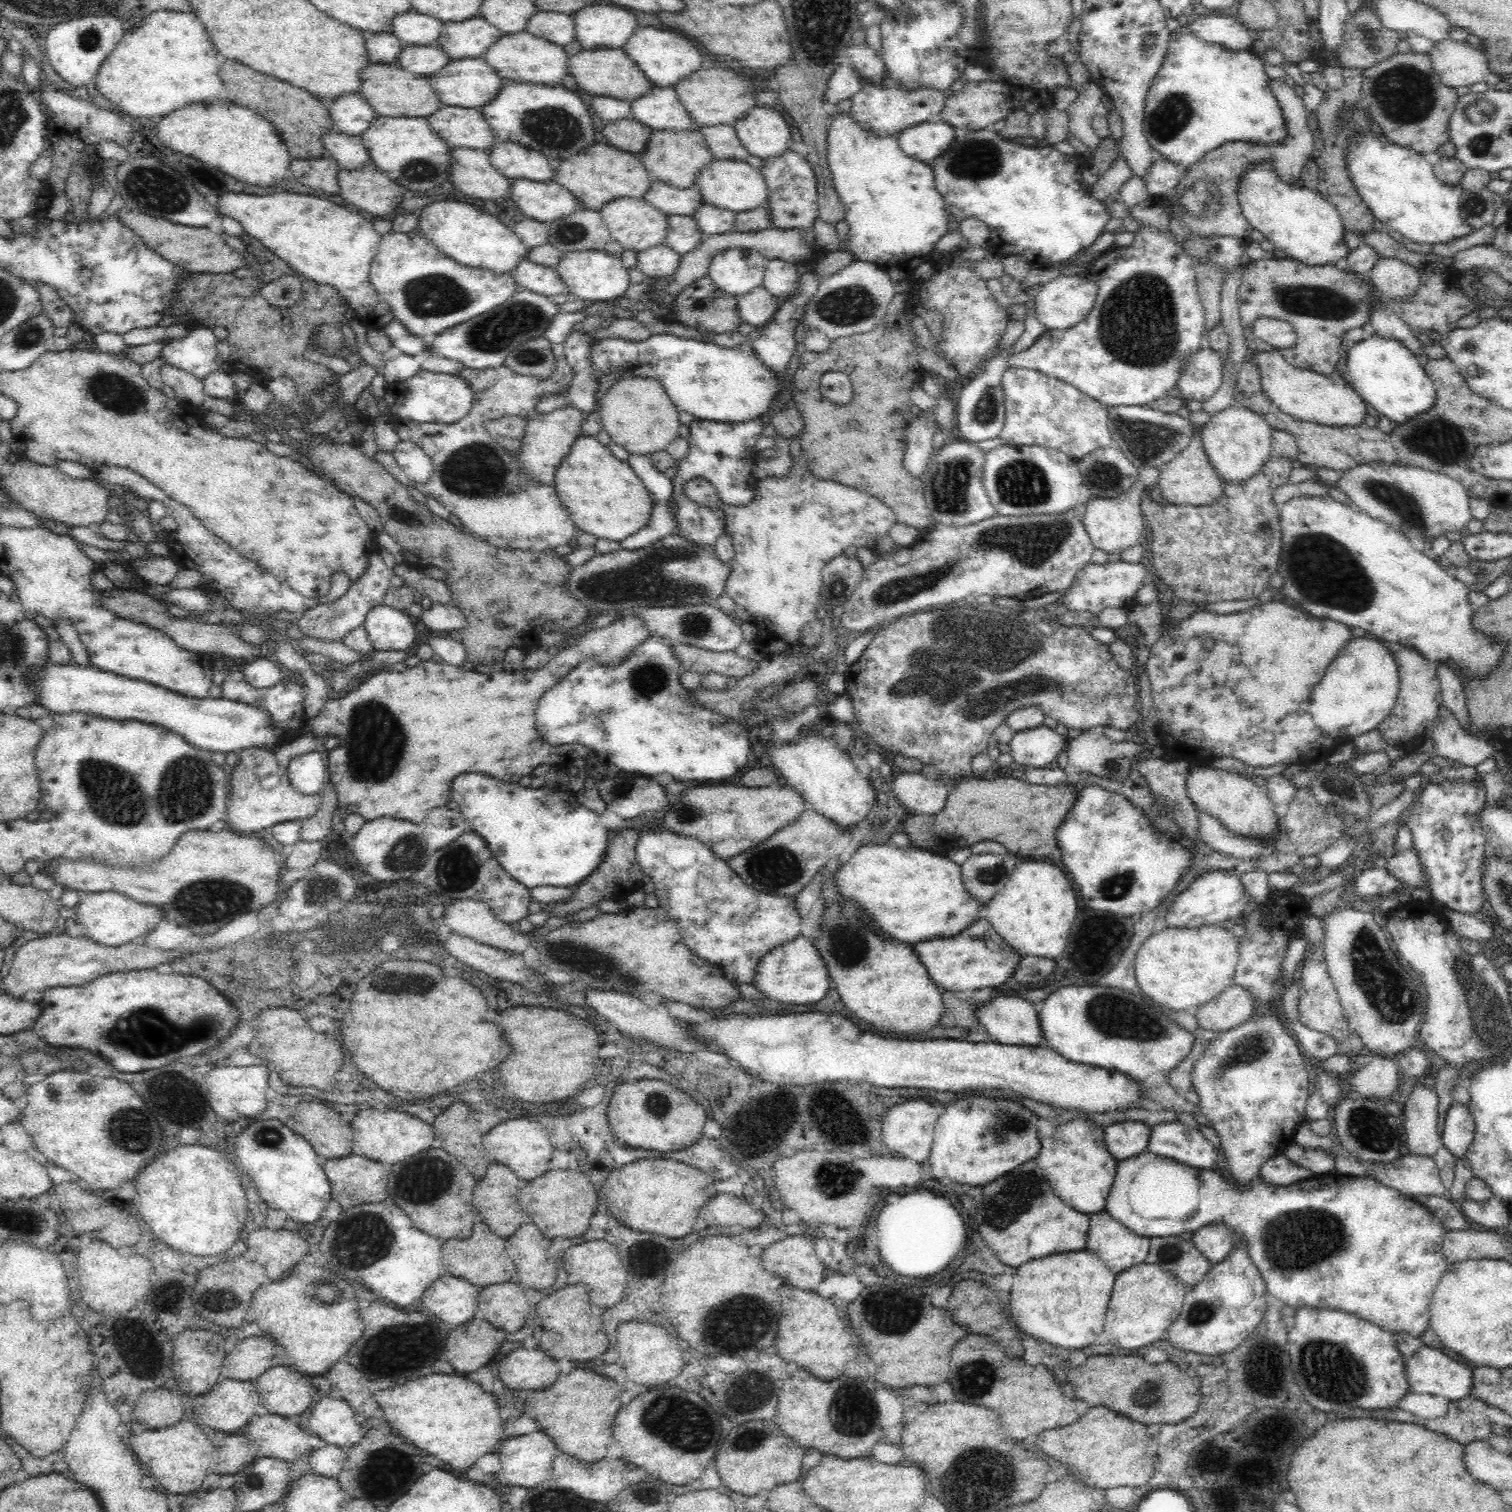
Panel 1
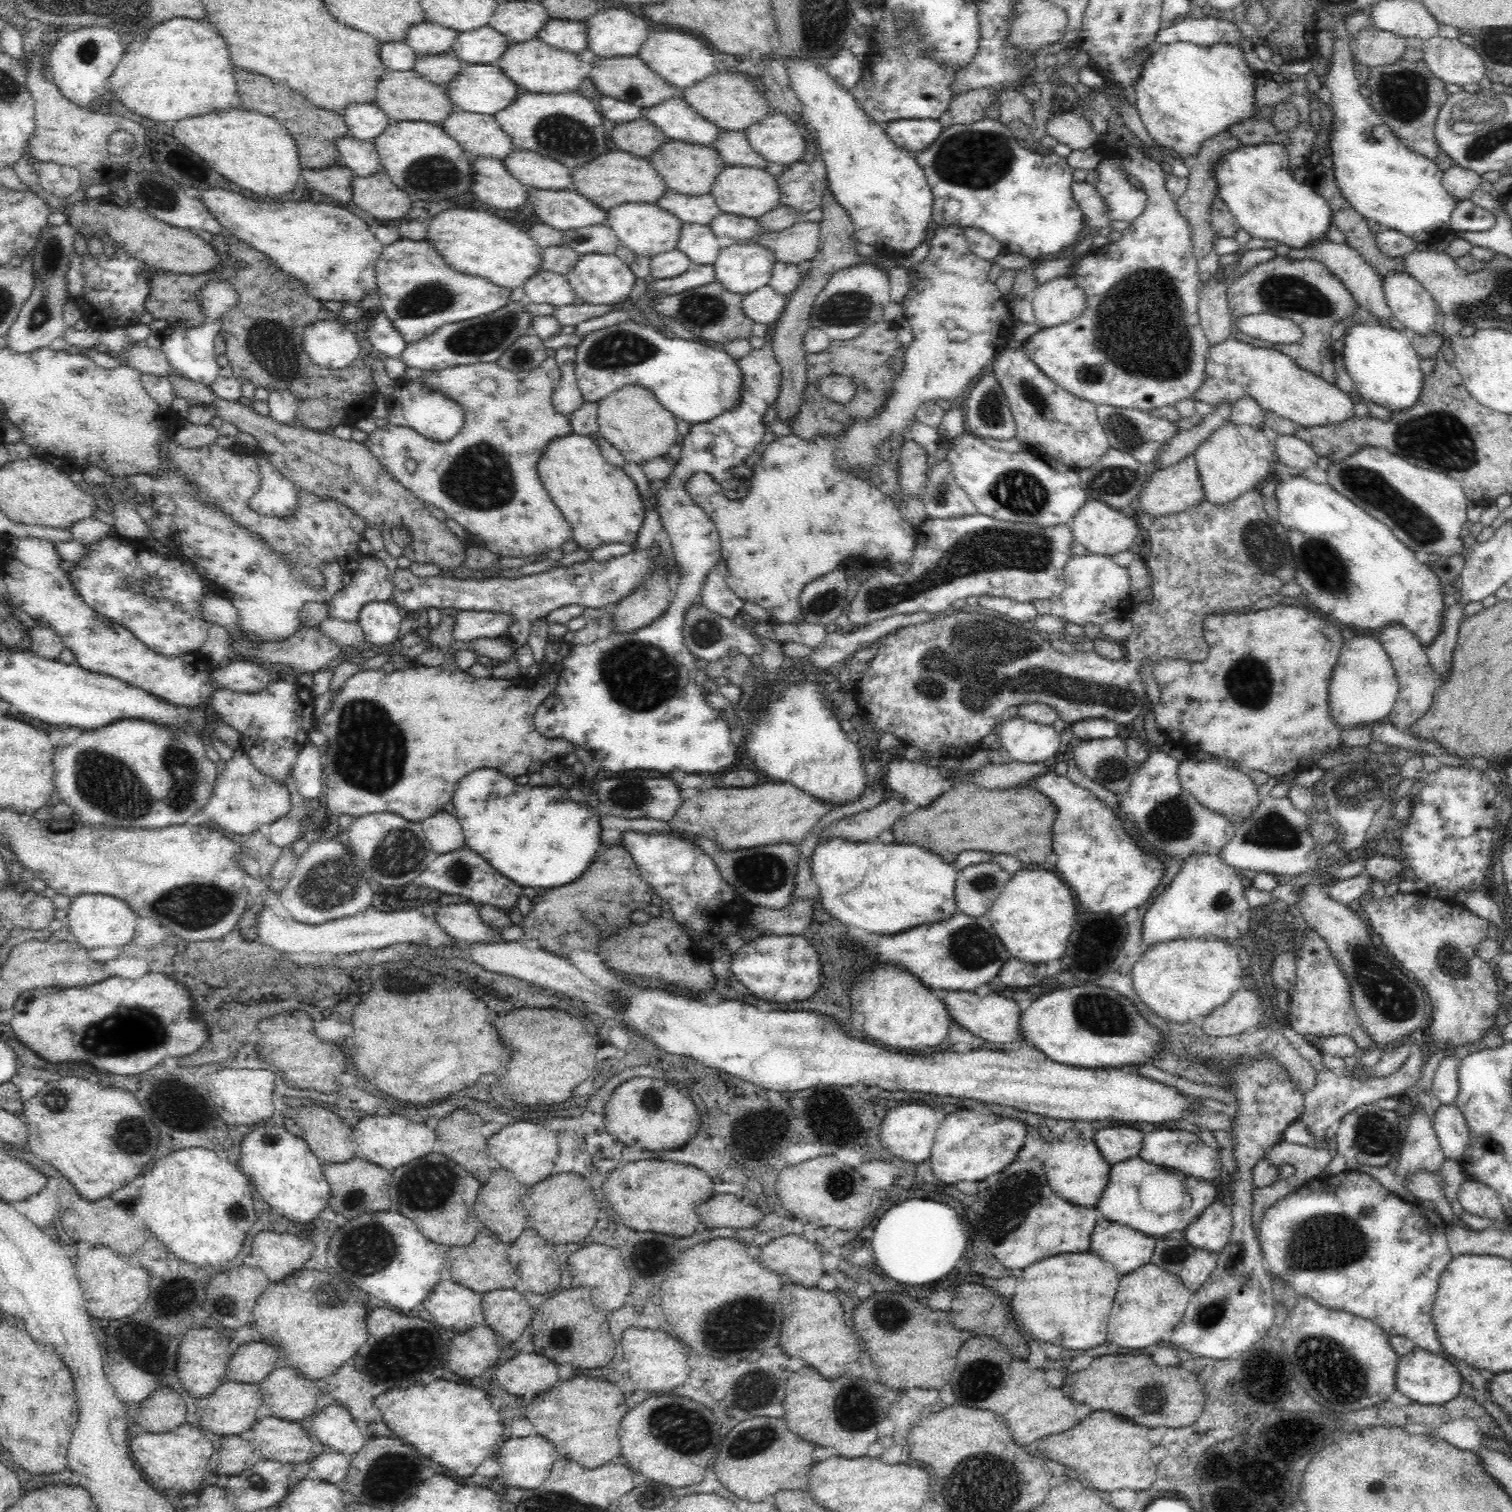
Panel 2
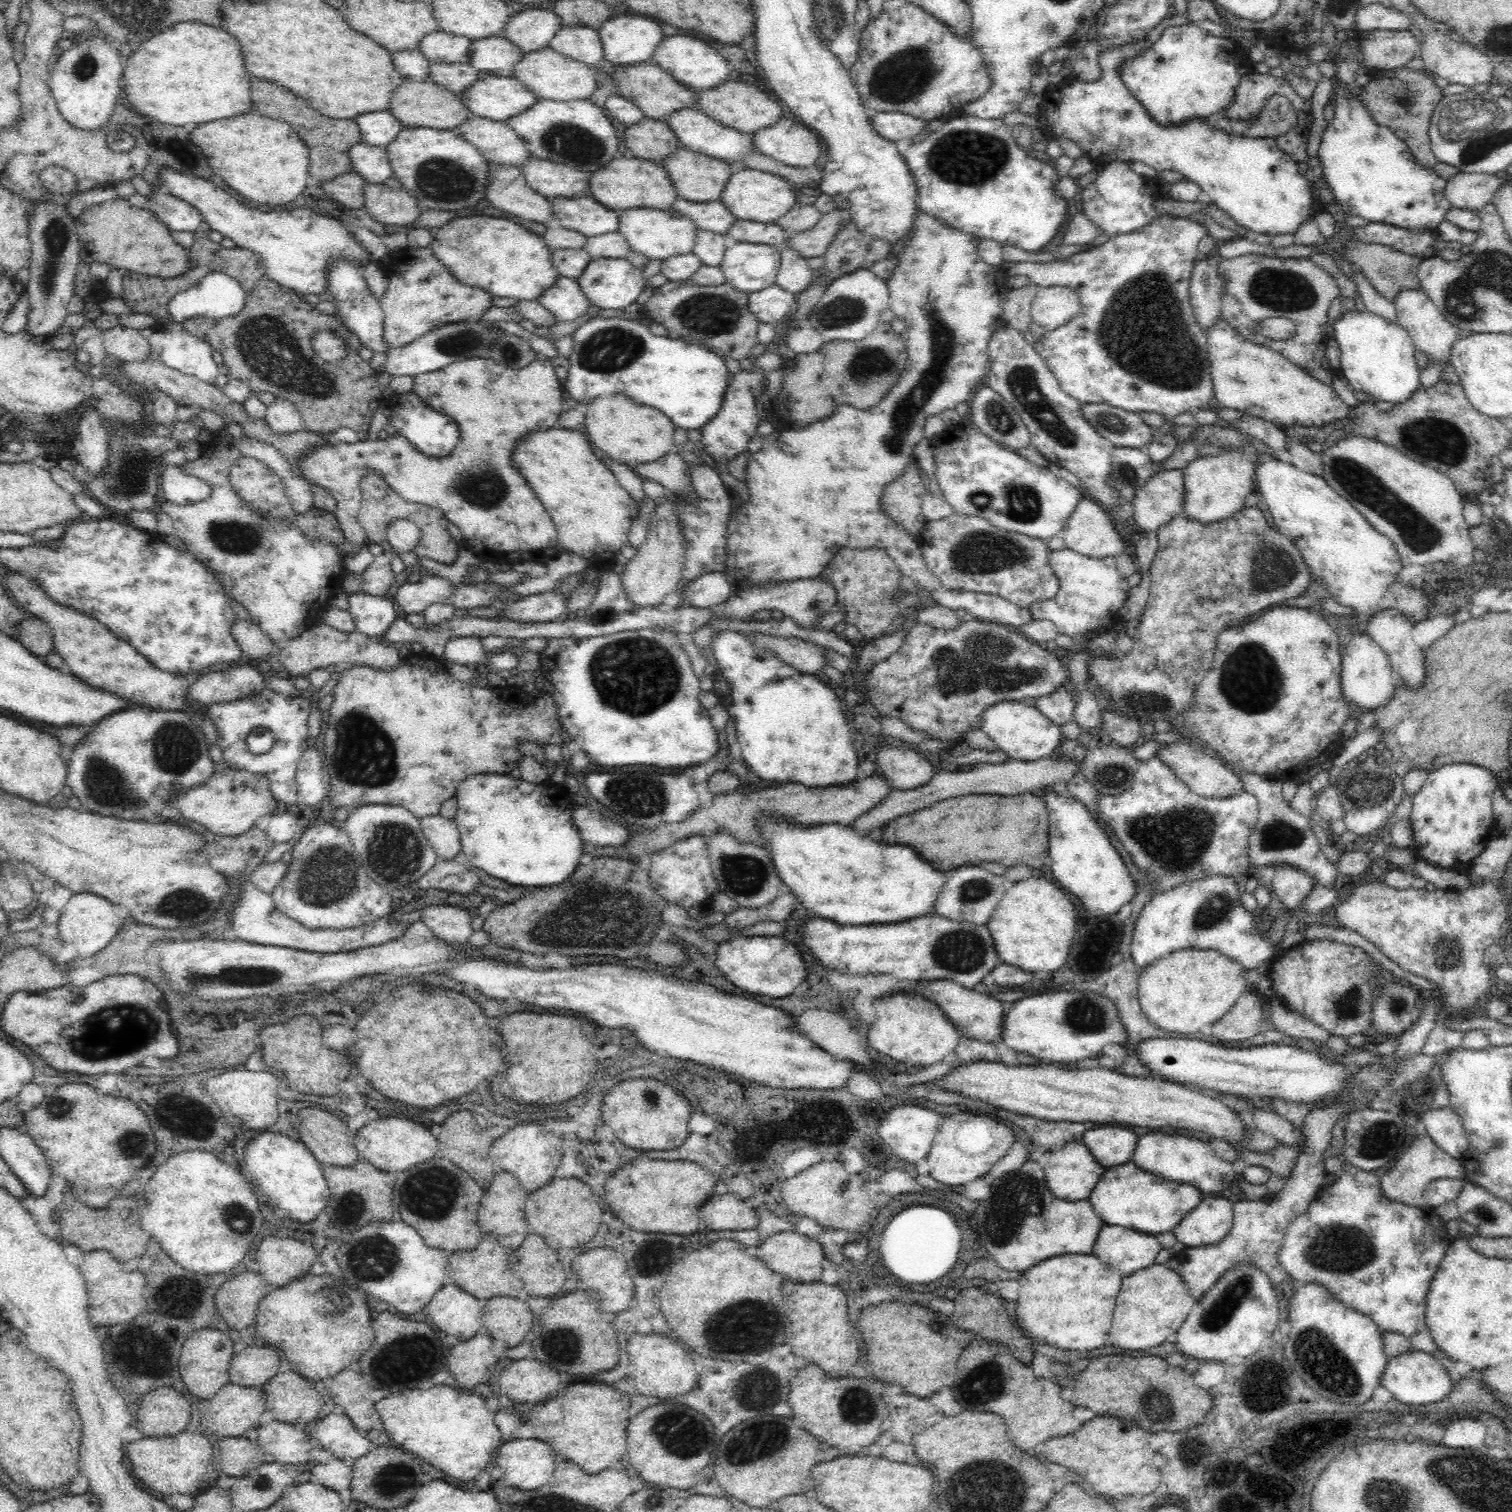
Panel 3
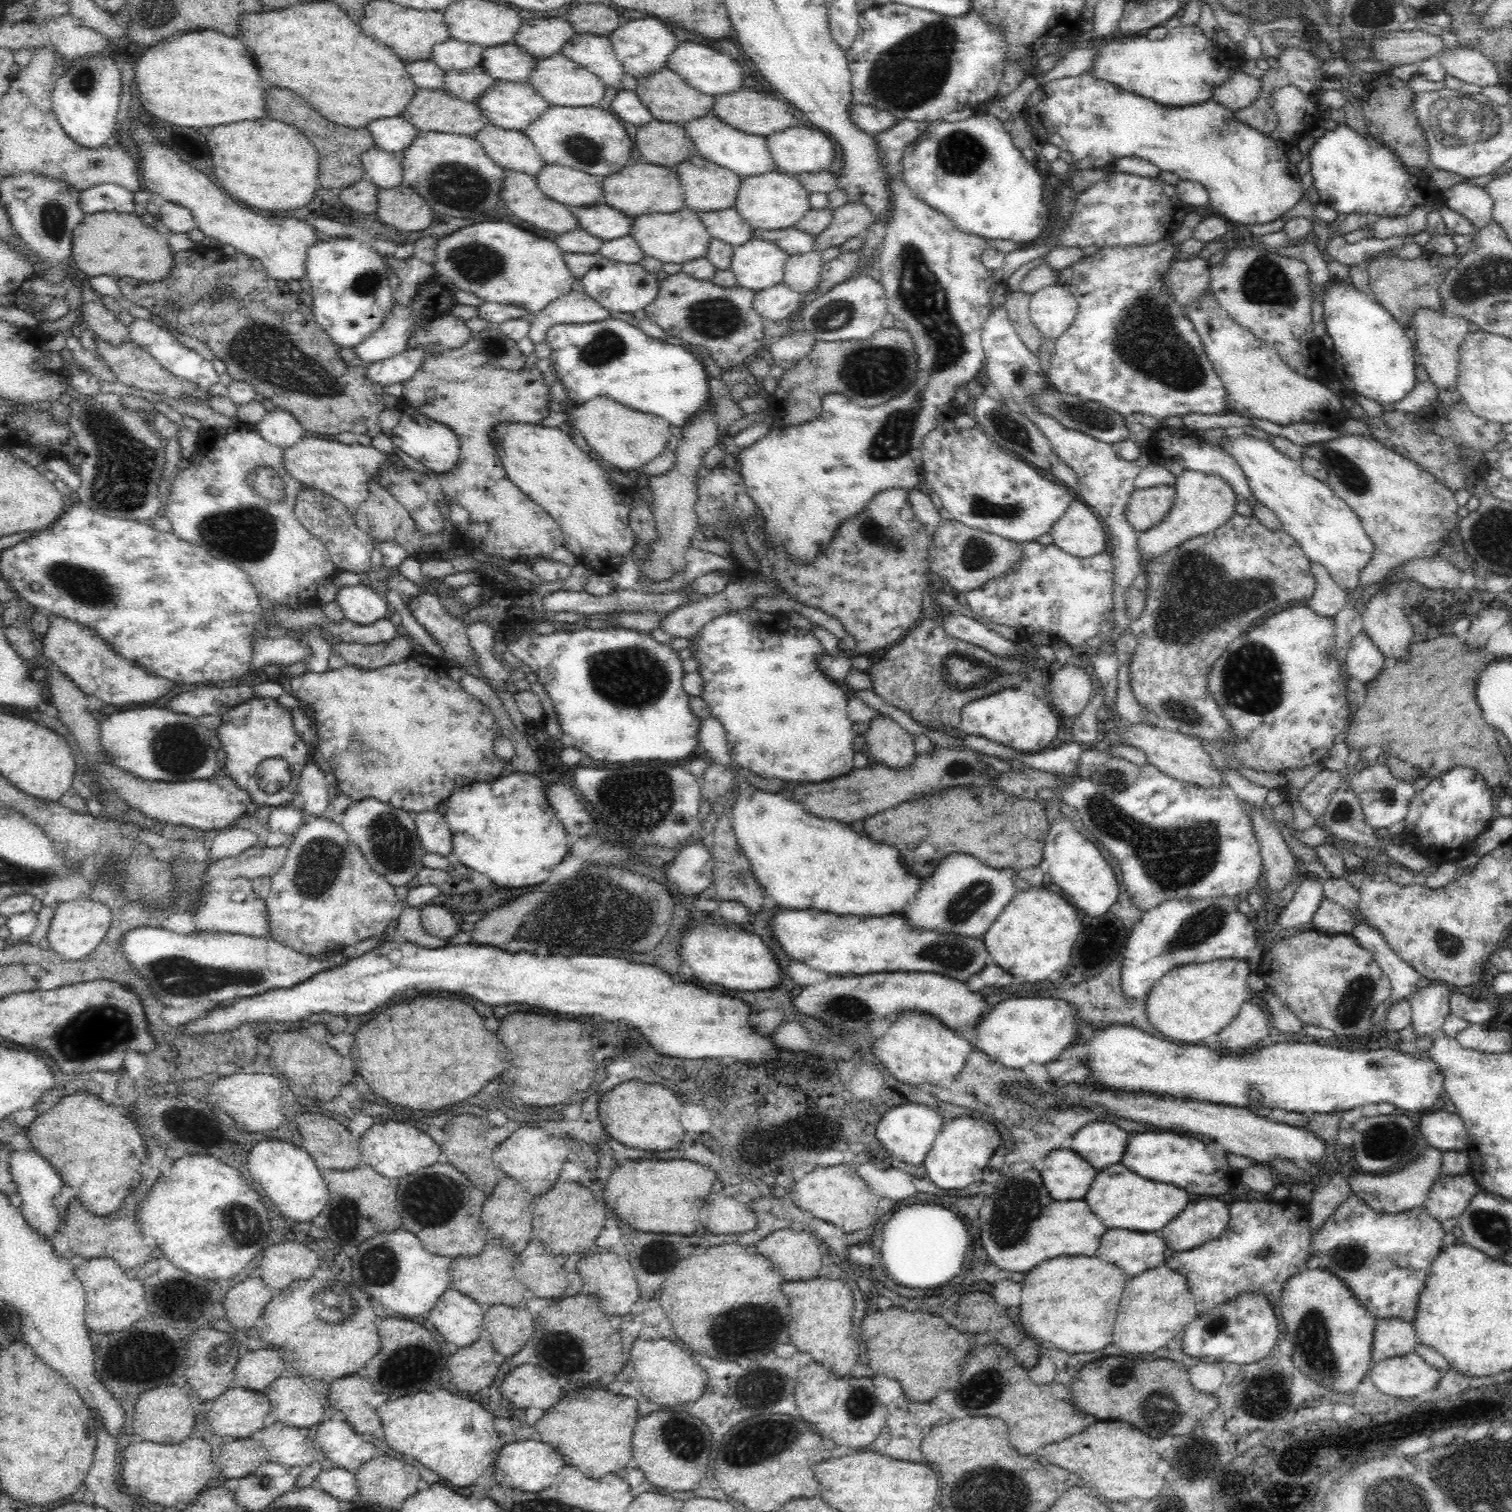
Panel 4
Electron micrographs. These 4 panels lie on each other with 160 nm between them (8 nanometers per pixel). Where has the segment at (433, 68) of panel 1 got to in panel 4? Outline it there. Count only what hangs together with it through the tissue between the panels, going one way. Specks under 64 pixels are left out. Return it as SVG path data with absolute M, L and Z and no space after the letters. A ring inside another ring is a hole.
M481 64L466 70L447 70L444 80L444 90L447 93L465 102L476 104L478 99L483 97L496 82L495 78L486 74Z

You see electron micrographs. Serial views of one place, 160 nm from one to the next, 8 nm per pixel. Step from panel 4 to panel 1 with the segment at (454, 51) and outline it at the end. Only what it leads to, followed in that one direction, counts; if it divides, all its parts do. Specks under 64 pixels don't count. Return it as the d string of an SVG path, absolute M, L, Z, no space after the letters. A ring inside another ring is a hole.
M414 9L399 14L393 20L393 33L404 45L436 45L443 28L442 21L426 14L420 14Z

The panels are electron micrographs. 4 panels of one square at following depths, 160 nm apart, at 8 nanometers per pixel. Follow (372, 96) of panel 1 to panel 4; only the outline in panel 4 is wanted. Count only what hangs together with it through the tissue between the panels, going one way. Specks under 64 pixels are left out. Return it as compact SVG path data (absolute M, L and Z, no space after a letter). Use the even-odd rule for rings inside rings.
M419 87L412 97L412 104L406 108L403 117L410 121L419 131L444 131L475 137L490 122L476 103L465 102L452 96L445 90L430 90Z

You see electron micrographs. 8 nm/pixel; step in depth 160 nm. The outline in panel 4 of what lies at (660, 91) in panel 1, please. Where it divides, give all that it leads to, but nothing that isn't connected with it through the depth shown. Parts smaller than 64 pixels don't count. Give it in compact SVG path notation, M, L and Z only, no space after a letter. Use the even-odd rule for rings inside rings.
M713 113L684 123L683 127L696 147L698 155L720 167L732 170L742 179L774 170L775 162L769 153L765 137L736 130Z

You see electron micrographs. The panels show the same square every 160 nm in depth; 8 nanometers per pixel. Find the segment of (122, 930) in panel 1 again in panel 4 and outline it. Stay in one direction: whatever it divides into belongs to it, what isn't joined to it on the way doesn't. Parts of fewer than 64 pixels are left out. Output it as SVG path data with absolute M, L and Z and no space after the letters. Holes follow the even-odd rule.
M88 897L63 902L55 910L50 928L46 933L49 948L61 956L62 961L79 961L100 944L106 930L110 929L112 918L108 904L90 900Z

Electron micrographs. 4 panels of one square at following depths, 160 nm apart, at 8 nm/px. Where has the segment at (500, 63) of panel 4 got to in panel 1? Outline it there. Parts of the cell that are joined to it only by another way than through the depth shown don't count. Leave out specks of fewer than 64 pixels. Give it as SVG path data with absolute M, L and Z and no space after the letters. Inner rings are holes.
M480 17L464 19L460 22L445 22L442 34L437 44L445 50L449 60L460 60L463 58L483 57L489 48L502 38L503 32L492 26L489 22Z

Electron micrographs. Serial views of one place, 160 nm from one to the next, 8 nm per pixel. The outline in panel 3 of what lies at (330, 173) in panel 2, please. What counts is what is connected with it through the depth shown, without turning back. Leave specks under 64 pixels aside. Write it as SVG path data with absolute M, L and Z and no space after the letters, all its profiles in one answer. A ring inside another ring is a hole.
M352 170L346 174L341 174L331 181L320 184L327 194L334 200L338 201L348 208L358 208L362 210L365 206L364 185L367 182Z

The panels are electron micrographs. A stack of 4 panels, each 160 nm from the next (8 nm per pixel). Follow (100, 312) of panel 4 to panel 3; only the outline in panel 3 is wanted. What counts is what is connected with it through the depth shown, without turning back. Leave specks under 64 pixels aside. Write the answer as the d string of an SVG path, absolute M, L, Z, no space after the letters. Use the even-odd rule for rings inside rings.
M116 325L103 331L103 344L109 359L134 360L150 359L148 342L140 335L139 330L126 325Z

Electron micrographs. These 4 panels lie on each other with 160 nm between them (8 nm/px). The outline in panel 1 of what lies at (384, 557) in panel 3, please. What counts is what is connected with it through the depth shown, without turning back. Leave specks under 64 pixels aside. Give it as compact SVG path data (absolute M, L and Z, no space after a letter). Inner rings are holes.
M378 553L368 556L368 566L364 568L364 572L352 580L348 591L336 598L332 602L326 604L316 604L303 612L303 617L298 619L296 623L299 629L306 637L315 636L315 638L323 638L323 640L340 640L344 638L344 634L348 634L350 630L354 630L359 626L363 626L366 613L374 606L382 604L384 595L390 592L390 578L392 578L393 571L384 563L382 557Z

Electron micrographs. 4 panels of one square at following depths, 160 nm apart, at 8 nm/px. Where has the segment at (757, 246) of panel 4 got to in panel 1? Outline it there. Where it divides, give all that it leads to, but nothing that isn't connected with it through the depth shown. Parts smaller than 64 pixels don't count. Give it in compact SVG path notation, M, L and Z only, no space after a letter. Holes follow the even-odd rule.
M729 248L712 258L708 275L720 290L741 296L763 284L768 261L752 248Z

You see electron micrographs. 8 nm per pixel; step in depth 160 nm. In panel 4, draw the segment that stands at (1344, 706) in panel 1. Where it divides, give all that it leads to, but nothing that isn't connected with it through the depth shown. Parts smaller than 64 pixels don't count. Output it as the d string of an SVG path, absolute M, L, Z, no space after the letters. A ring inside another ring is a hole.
M1362 631L1358 636L1354 636L1346 657L1346 670L1354 680L1368 684L1378 676L1378 672L1387 662L1366 632Z

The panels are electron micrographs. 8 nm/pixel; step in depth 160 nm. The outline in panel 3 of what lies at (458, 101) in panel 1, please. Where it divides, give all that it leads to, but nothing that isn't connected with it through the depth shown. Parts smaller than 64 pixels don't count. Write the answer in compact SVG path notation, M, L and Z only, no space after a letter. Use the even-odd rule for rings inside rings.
M485 73L460 95L470 113L501 123L530 110L540 100L519 78Z

